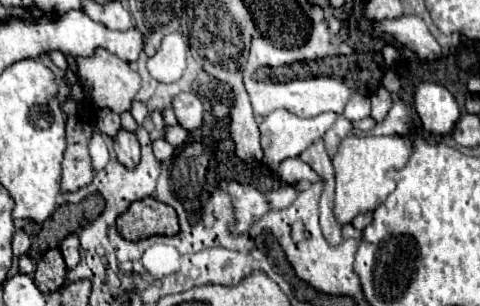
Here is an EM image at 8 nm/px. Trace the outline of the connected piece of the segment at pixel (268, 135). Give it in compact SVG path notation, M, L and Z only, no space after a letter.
M282 110L286 112L286 120L282 120L282 116L278 120L266 120L260 124L260 142L262 142L262 150L264 150L264 164L272 170L278 168L278 164L284 160L284 158L290 158L290 156L298 156L300 152L304 152L310 144L314 144L316 140L320 140L326 130L336 122L338 114L320 114L316 118L298 118L294 114L290 114L288 110Z

